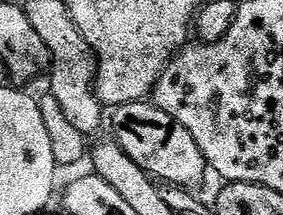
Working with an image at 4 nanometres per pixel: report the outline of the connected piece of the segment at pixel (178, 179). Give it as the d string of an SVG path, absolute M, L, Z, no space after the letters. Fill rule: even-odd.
M138 100L123 104L120 108L114 109L109 116L109 128L113 133L116 144L129 154L129 158L136 160L141 170L157 174L158 179L168 184L180 186L192 186L203 180L203 172L208 171L207 160L201 154L197 142L193 142L193 134L181 126L165 110L161 110L153 102ZM139 140L143 140L139 144Z

